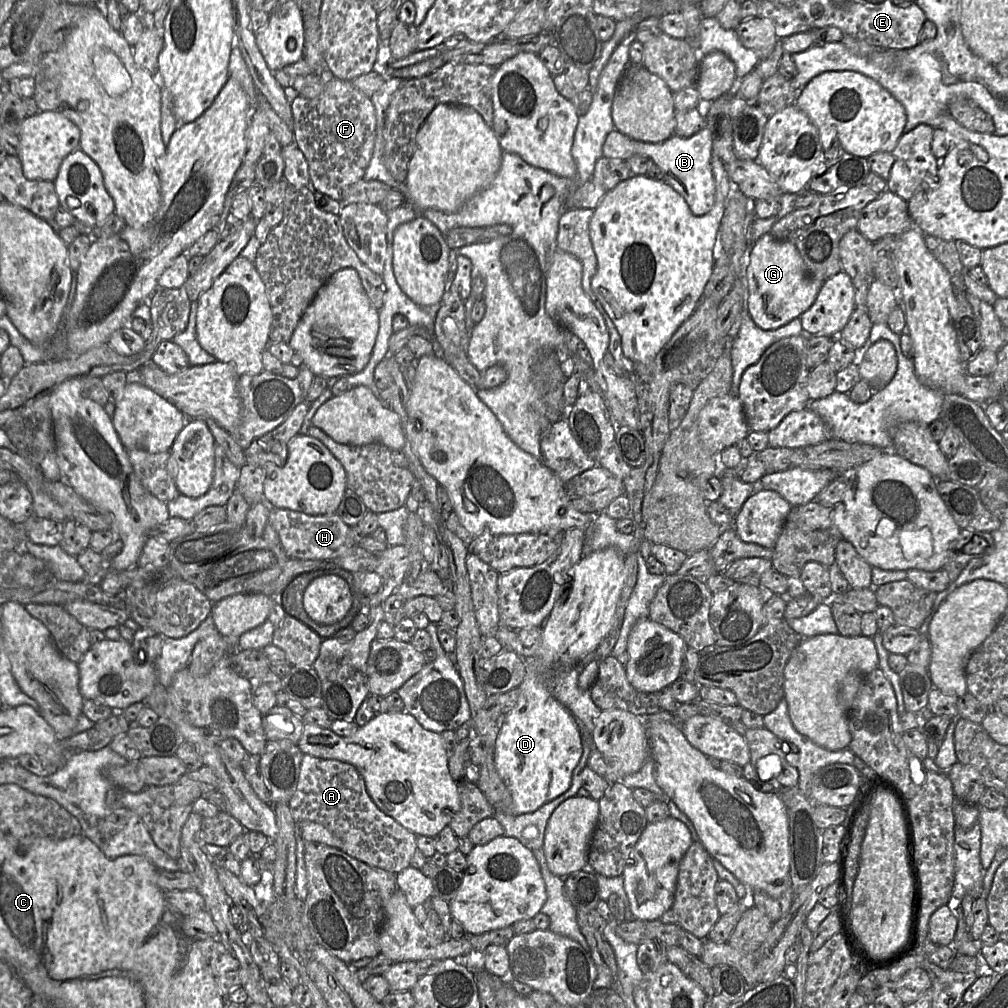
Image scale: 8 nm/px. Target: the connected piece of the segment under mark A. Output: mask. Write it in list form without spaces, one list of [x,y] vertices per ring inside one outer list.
[[[304,754],[297,788],[288,806],[296,822],[312,821],[323,825],[342,841],[343,852],[369,866],[397,874],[410,866],[411,859],[417,850],[417,835],[376,806],[366,790],[360,772],[349,763]]]

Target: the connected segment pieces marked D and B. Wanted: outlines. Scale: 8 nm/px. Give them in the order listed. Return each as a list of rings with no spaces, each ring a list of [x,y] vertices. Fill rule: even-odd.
[[[615,548],[593,552],[573,568],[569,587],[556,601],[541,627],[541,645],[537,653],[525,658],[525,678],[519,687],[518,702],[499,727],[495,765],[506,787],[506,798],[501,809],[515,815],[532,813],[569,789],[573,770],[583,754],[582,737],[577,721],[550,690],[547,672],[554,668],[576,665],[581,661],[585,665],[592,660],[592,655],[614,625],[617,604],[627,578],[625,555]]]
[[[705,127],[691,137],[673,135],[660,143],[633,140],[618,130],[611,131],[603,144],[603,157],[626,161],[637,154],[649,157],[665,174],[665,182],[679,193],[695,216],[707,214],[715,204],[716,189],[711,168],[712,131]]]

